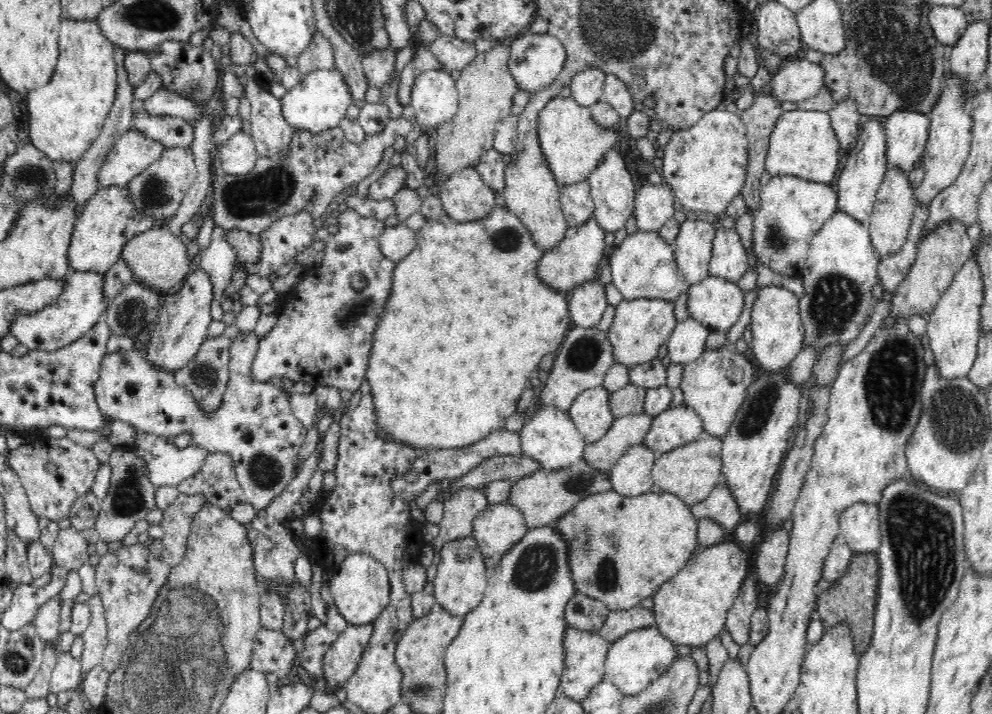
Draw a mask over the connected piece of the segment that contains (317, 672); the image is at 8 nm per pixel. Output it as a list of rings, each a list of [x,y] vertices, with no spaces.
[[[326,624],[320,625],[315,630],[309,631],[304,637],[304,650],[300,654],[302,668],[310,676],[323,678],[322,657],[328,647],[338,638],[339,633],[330,630]]]

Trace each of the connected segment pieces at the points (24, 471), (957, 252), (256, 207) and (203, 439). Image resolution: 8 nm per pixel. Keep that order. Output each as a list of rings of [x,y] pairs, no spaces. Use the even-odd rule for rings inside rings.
[[[45,434],[35,435],[18,448],[9,449],[7,463],[9,470],[14,471],[23,484],[34,514],[37,517],[44,515],[52,521],[68,518],[72,504],[90,492],[100,466],[92,449],[73,442],[67,436],[50,438]]]
[[[948,220],[932,228],[926,236],[921,238],[917,246],[916,260],[912,263],[906,280],[896,288],[891,301],[890,314],[881,323],[882,329],[892,329],[892,326],[900,319],[908,320],[915,315],[927,315],[935,308],[943,292],[951,286],[955,274],[964,267],[964,263],[972,255],[974,246],[966,231],[967,226],[961,222]]]
[[[400,117],[390,119],[382,132],[375,135],[366,135],[362,142],[358,144],[346,140],[345,136],[339,137],[342,132],[337,132],[335,128],[325,130],[320,134],[303,133],[297,131],[289,142],[289,151],[278,158],[270,158],[259,155],[255,162],[255,167],[245,175],[220,175],[213,180],[213,220],[214,224],[222,227],[224,232],[228,229],[242,229],[259,236],[276,219],[281,216],[295,215],[299,212],[308,212],[312,218],[320,218],[328,204],[334,202],[336,194],[342,192],[346,186],[352,186],[362,182],[366,176],[374,172],[374,168],[382,162],[382,154],[388,146],[393,146],[396,139],[406,137],[412,130],[412,122]]]
[[[241,332],[232,342],[229,357],[229,381],[225,386],[222,406],[213,411],[205,411],[194,398],[194,395],[184,386],[179,385],[172,372],[164,372],[153,366],[146,359],[146,352],[128,350],[120,353],[108,353],[102,360],[98,380],[93,392],[96,403],[104,417],[114,421],[124,422],[138,431],[150,432],[156,436],[174,439],[180,434],[190,434],[191,442],[201,446],[209,453],[225,452],[231,456],[233,467],[247,495],[248,502],[255,510],[263,509],[278,496],[288,483],[296,477],[293,468],[300,447],[304,444],[307,429],[292,413],[289,398],[282,389],[271,381],[258,381],[252,377],[252,362],[256,357],[260,340],[253,332]]]

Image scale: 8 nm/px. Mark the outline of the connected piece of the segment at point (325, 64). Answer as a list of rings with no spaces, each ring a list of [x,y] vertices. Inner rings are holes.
[[[320,31],[313,34],[307,47],[297,56],[296,68],[302,76],[336,69],[332,45]]]

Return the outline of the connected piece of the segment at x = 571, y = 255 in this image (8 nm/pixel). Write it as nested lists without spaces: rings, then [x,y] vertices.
[[[593,218],[580,226],[568,227],[564,238],[554,248],[545,251],[537,262],[540,281],[558,292],[570,292],[580,284],[597,279],[598,270],[608,256],[604,235],[604,229]]]

